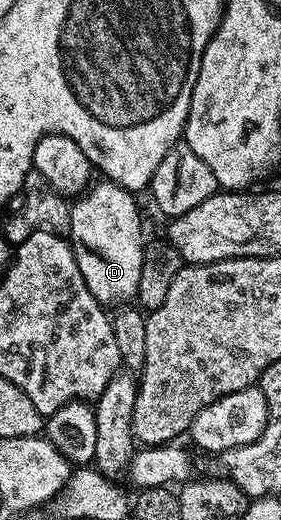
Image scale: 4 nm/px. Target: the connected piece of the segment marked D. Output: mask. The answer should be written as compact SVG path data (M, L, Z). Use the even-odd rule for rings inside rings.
M113 183L111 187L101 187L92 195L92 199L84 194L82 203L78 198L71 208L76 210L76 226L71 229L70 239L75 244L78 269L82 273L82 281L90 291L96 302L105 307L112 307L115 303L127 304L136 299L138 281L142 277L142 261L144 260L145 240L142 231L136 227L141 219L132 219L132 206L137 203L133 192L125 187ZM80 243L80 244L79 244ZM128 299L128 300L127 300Z

